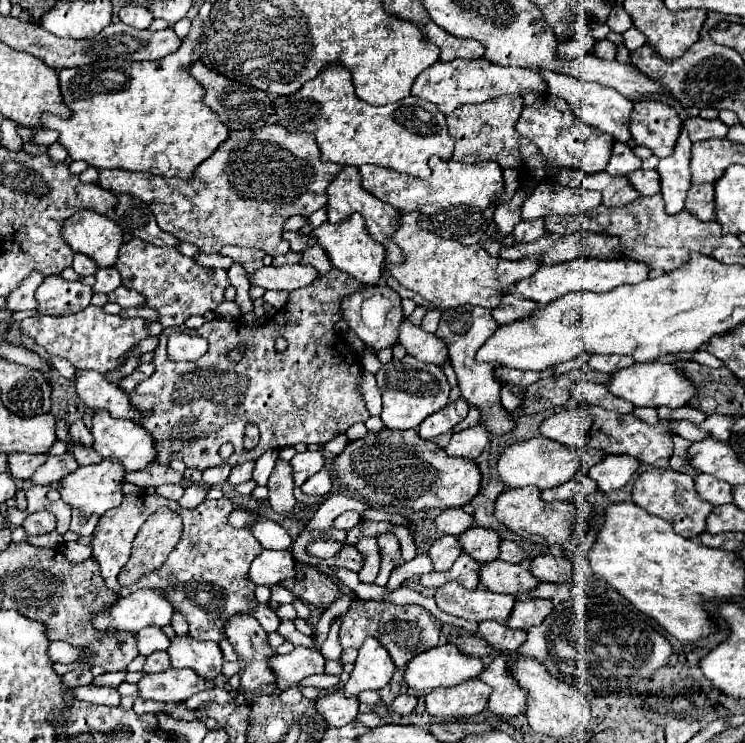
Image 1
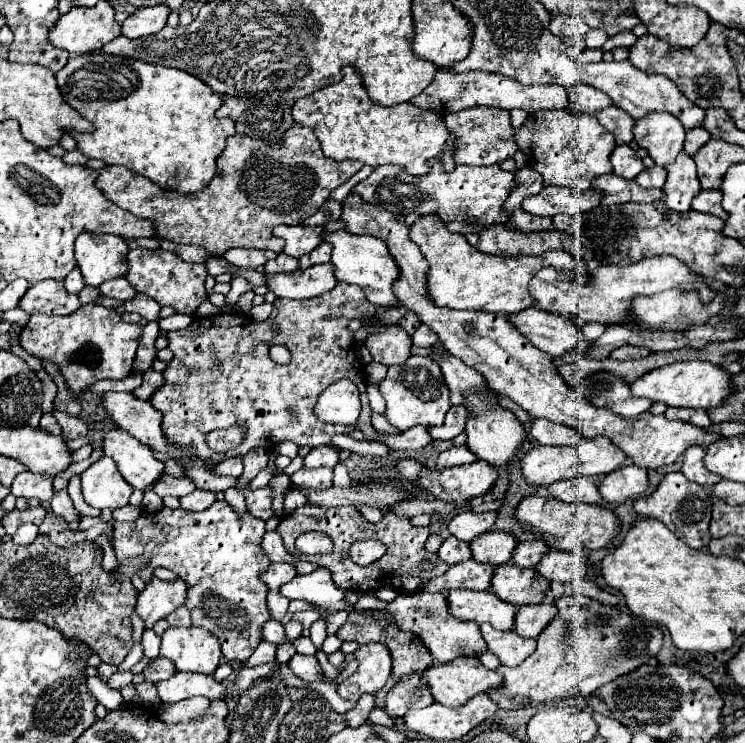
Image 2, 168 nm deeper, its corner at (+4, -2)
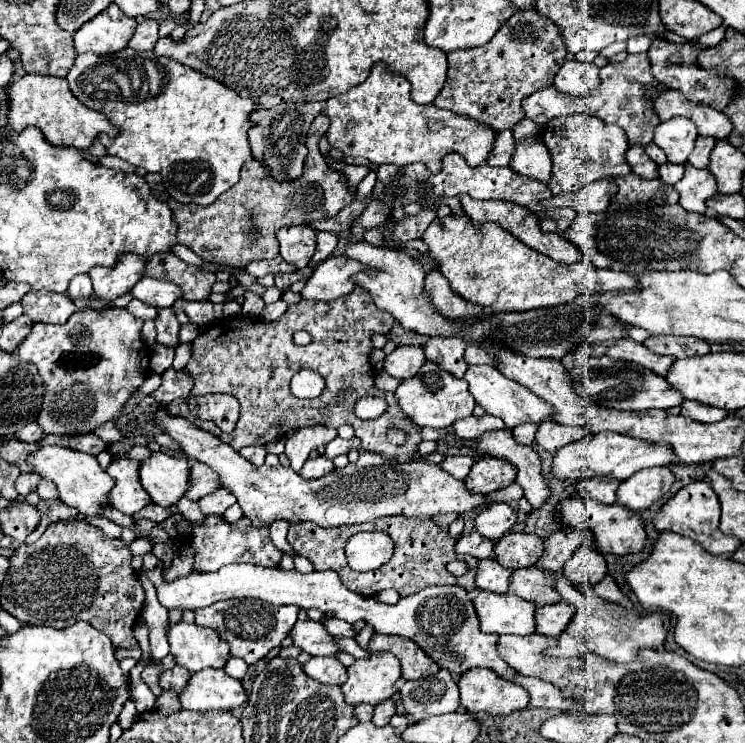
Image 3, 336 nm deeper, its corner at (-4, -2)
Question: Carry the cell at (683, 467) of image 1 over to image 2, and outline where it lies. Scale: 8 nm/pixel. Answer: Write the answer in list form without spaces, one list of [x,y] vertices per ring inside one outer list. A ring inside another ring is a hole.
[[[690,446],[690,450],[686,450],[686,454],[684,454],[684,462],[682,462],[680,472],[688,480],[694,480],[702,486],[712,486],[712,482],[718,482],[718,478],[716,478],[716,474],[712,474],[704,468],[702,458],[704,458],[704,448]]]

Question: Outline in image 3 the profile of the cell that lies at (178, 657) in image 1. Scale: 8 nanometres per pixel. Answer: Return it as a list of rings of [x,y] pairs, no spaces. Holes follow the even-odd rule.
[[[178,622],[170,628],[168,642],[176,662],[192,674],[205,668],[224,668],[230,656],[230,646],[220,640],[218,632],[198,624]]]

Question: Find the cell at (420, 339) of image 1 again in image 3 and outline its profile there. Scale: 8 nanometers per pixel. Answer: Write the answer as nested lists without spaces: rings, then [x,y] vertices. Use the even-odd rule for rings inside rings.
[[[470,366],[464,380],[468,382],[470,394],[474,396],[476,404],[480,404],[490,416],[502,418],[508,428],[516,428],[518,424],[524,424],[524,422],[542,424],[544,420],[552,420],[552,416],[554,416],[554,410],[550,410],[550,406],[546,406],[546,402],[542,402],[542,398],[534,398],[534,394],[530,394],[530,390],[526,390],[526,386],[522,386],[514,380],[508,380],[494,366]]]

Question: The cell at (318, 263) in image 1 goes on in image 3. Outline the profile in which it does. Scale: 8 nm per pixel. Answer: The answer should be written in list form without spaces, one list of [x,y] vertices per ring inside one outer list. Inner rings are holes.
[[[318,232],[318,238],[316,238],[316,252],[310,260],[310,268],[318,266],[320,262],[324,262],[334,250],[336,250],[336,244],[338,244],[338,238],[336,234],[332,232]]]

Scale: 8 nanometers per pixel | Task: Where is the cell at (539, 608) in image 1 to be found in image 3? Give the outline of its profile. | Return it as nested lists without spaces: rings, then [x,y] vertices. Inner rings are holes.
[[[566,602],[540,606],[536,610],[536,632],[558,638],[562,634],[562,630],[570,624],[572,614],[574,614],[574,608]]]

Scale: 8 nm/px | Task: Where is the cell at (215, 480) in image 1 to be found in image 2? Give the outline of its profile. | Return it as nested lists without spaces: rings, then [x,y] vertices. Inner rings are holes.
[[[228,458],[224,462],[220,462],[218,466],[214,466],[214,474],[222,474],[222,476],[234,476],[238,478],[242,474],[242,458]]]

